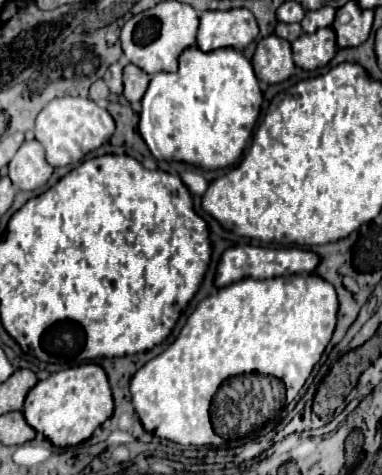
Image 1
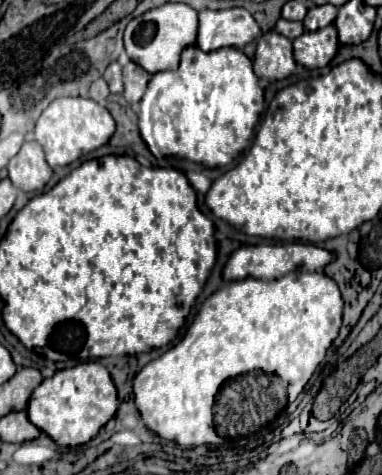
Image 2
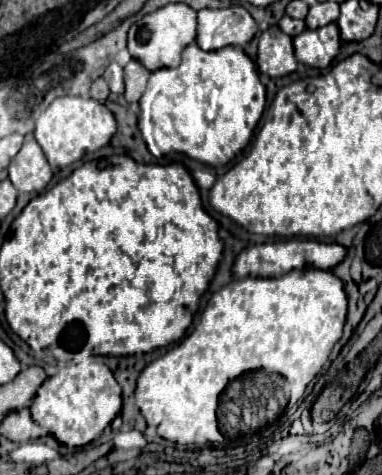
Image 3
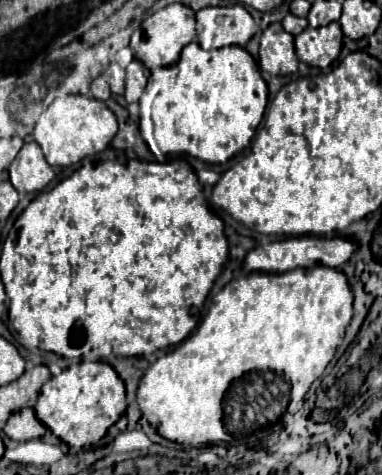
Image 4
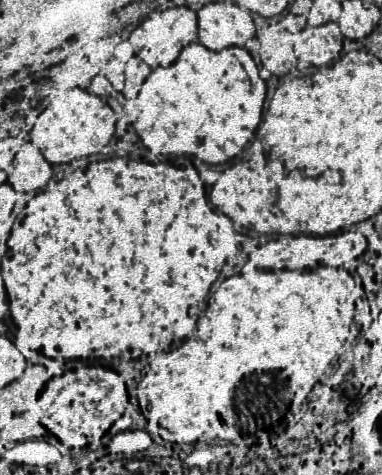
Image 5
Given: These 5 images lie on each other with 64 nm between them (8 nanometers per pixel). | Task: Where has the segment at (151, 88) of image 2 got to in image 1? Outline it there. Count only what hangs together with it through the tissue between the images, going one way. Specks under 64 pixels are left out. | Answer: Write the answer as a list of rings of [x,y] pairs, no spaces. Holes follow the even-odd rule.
[[[186,48],[180,56],[178,72],[158,72],[152,76],[150,86],[142,98],[138,129],[157,160],[182,160],[200,166],[203,170],[229,168],[240,161],[248,148],[263,100],[252,64],[242,52],[234,48],[220,48],[212,52]]]

